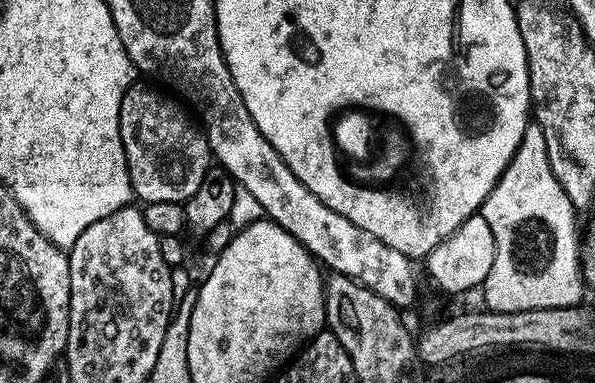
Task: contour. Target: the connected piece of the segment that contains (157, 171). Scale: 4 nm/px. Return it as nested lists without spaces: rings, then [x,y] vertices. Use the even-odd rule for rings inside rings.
[[[132,84],[126,95],[122,95],[120,108],[120,134],[132,191],[144,203],[183,203],[202,187],[202,179],[206,179],[209,169],[213,168],[208,136],[183,104],[148,85]]]

